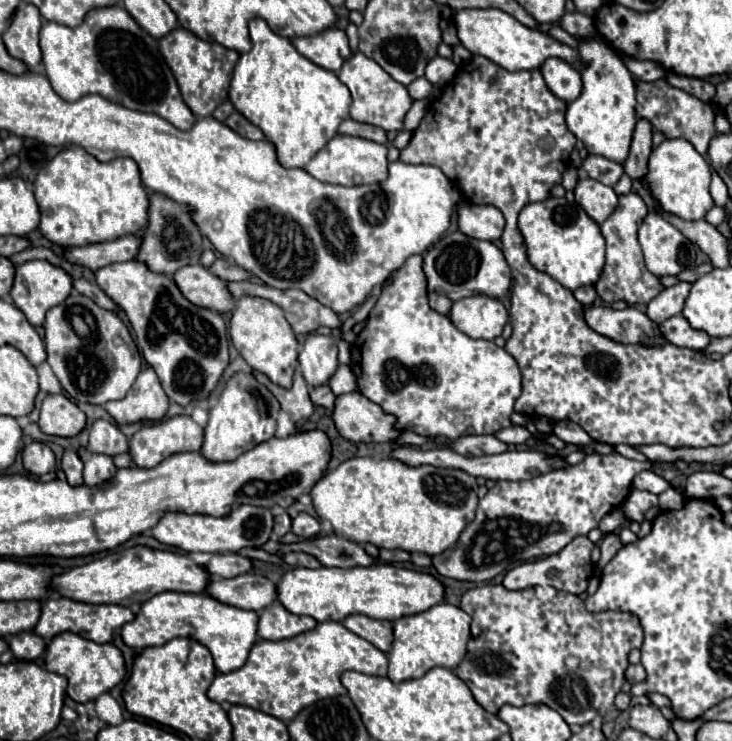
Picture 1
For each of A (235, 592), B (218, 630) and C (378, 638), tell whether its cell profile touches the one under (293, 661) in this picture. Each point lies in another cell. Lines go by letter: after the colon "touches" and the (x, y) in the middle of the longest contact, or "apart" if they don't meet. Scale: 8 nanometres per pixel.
A: apart
B: touches (244, 662)
C: touches (362, 637)

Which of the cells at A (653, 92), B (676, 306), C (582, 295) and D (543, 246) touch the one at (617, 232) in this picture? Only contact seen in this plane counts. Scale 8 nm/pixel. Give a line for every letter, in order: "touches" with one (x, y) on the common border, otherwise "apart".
A: apart
B: touches (654, 297)
C: touches (596, 291)
D: touches (604, 254)

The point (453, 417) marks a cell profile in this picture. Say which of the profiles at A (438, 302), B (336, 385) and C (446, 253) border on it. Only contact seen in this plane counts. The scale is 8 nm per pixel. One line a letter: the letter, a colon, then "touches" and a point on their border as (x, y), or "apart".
A: touches (432, 308)
B: touches (355, 377)
C: touches (424, 274)

